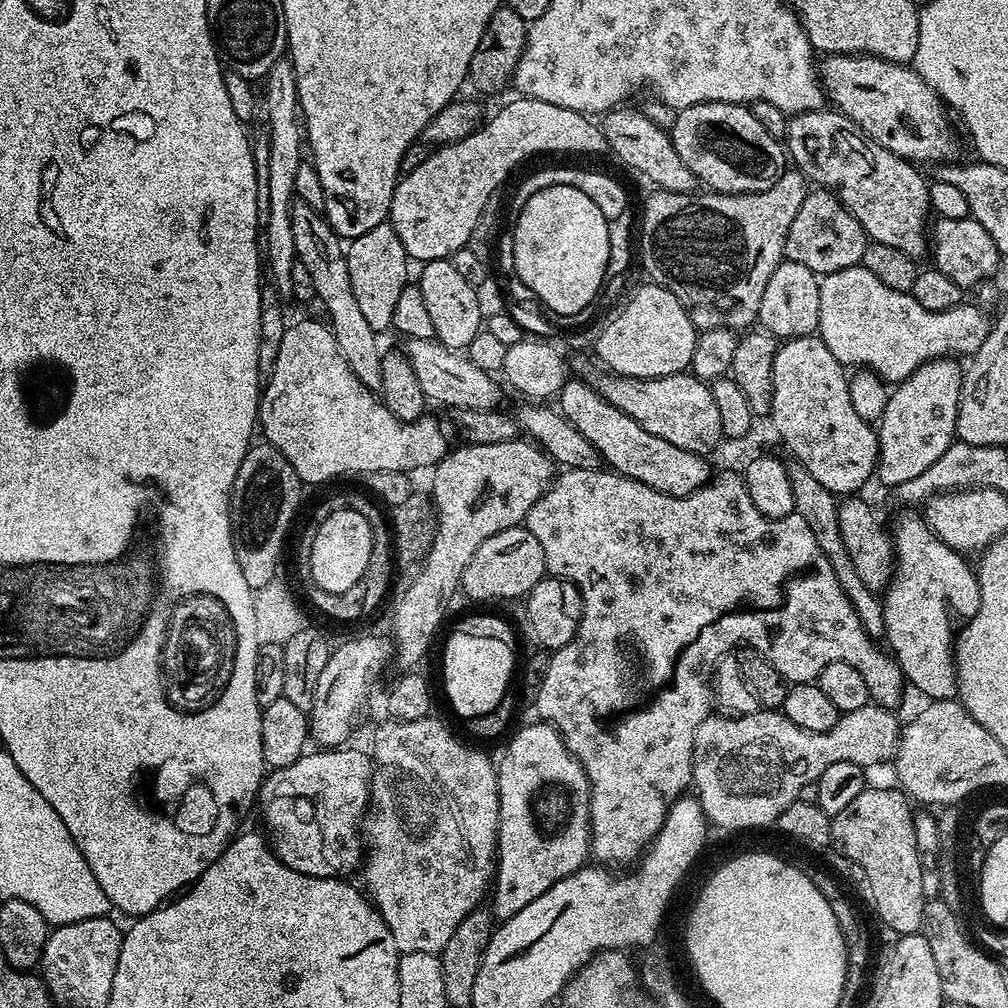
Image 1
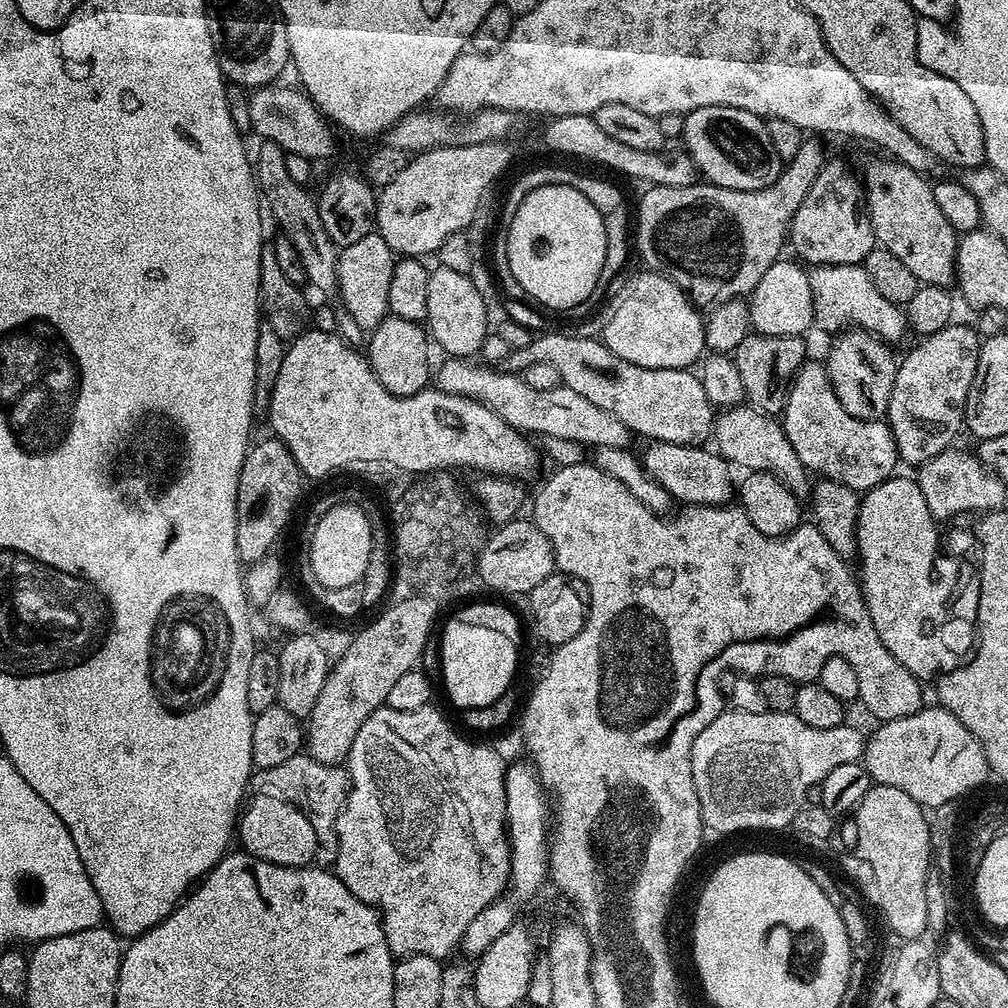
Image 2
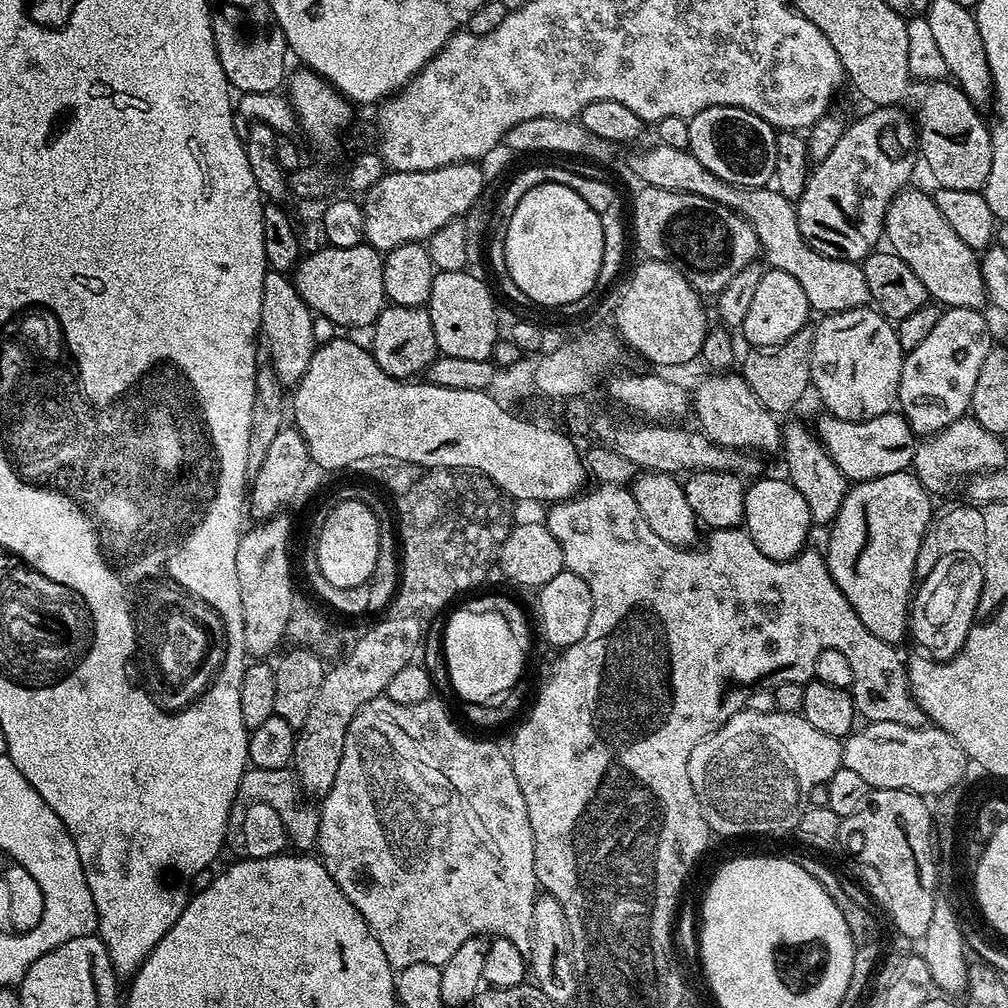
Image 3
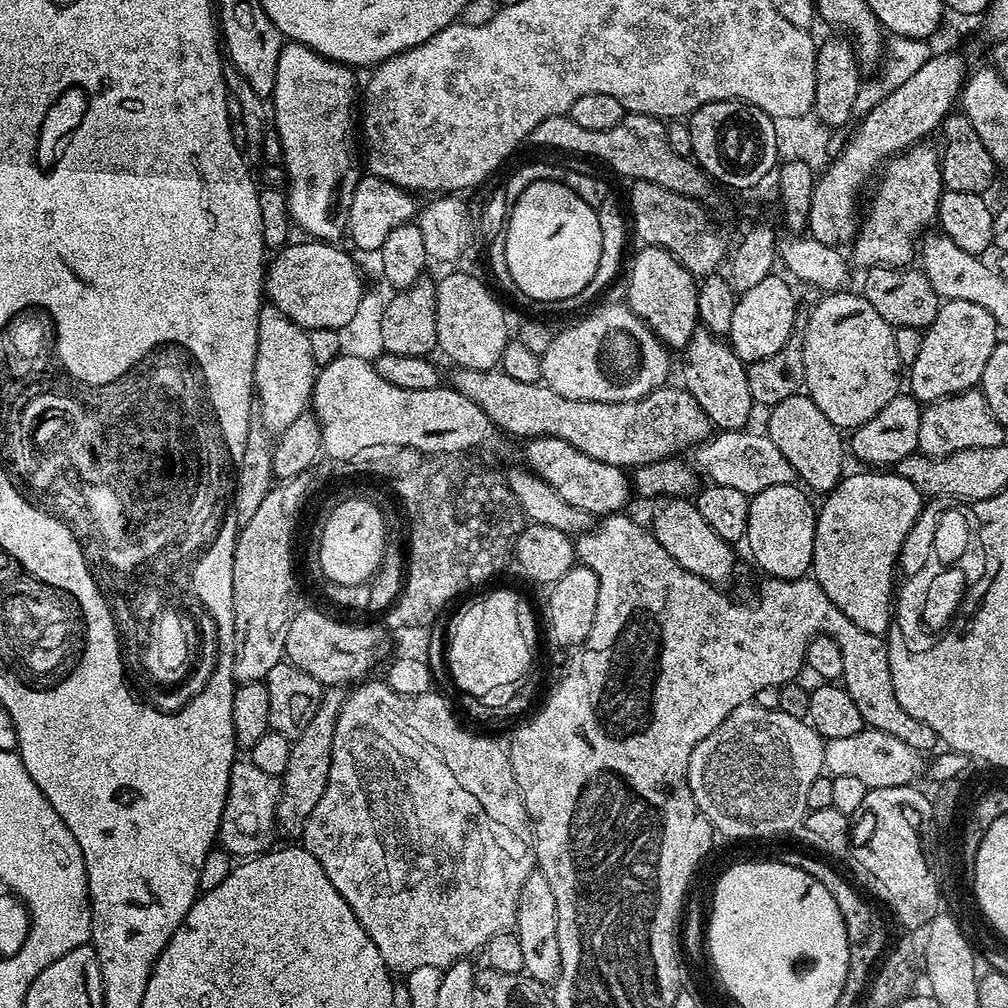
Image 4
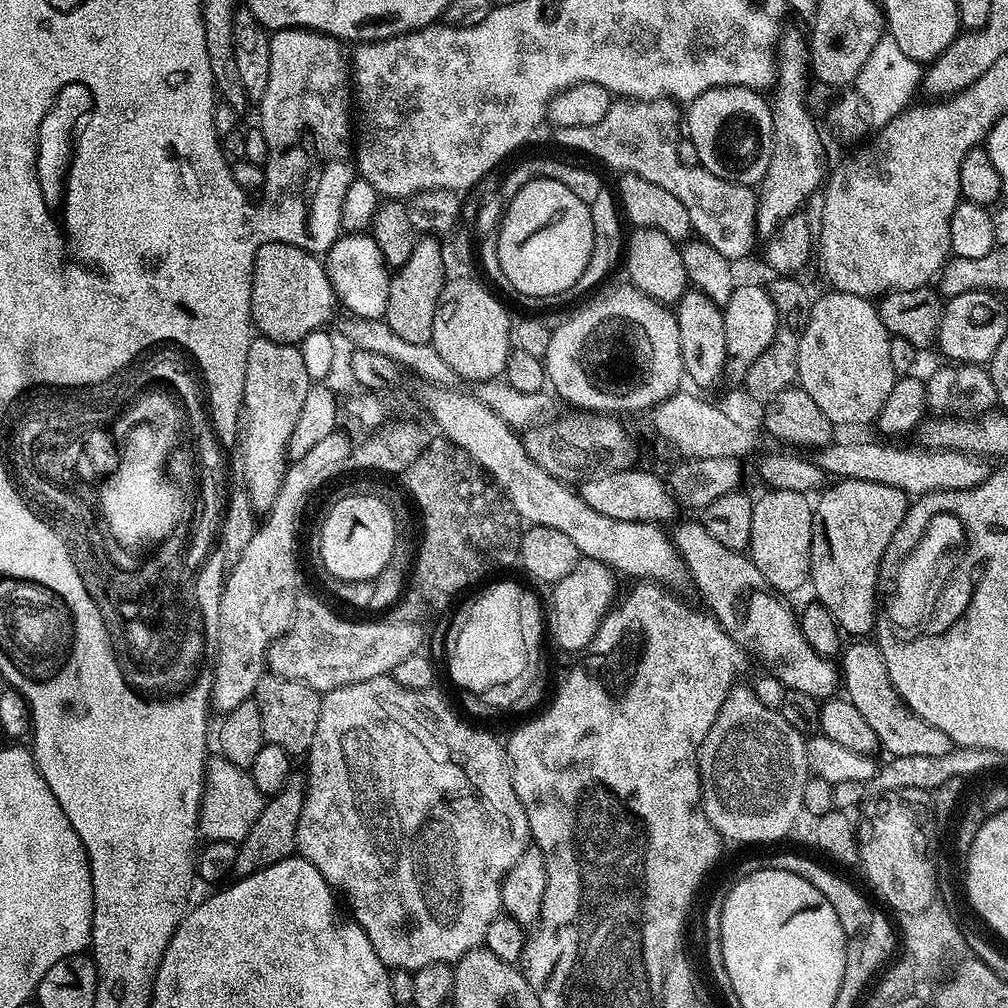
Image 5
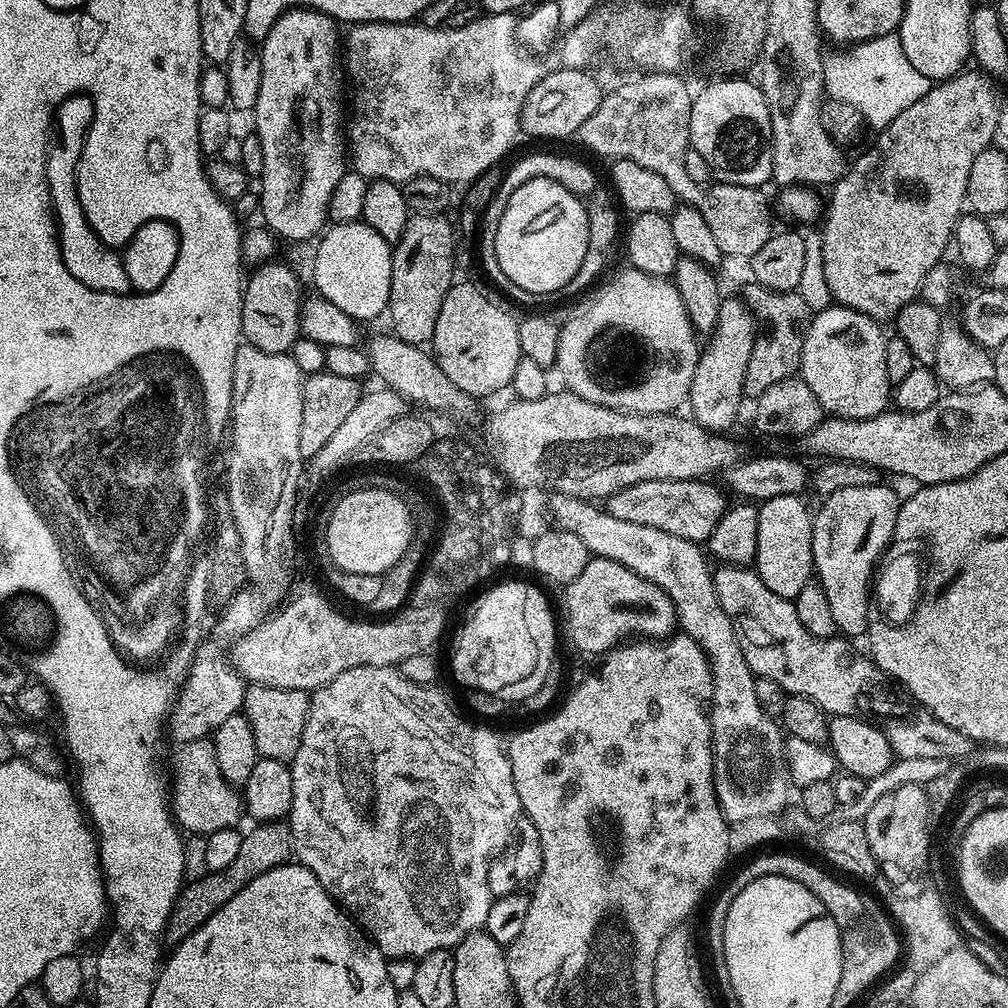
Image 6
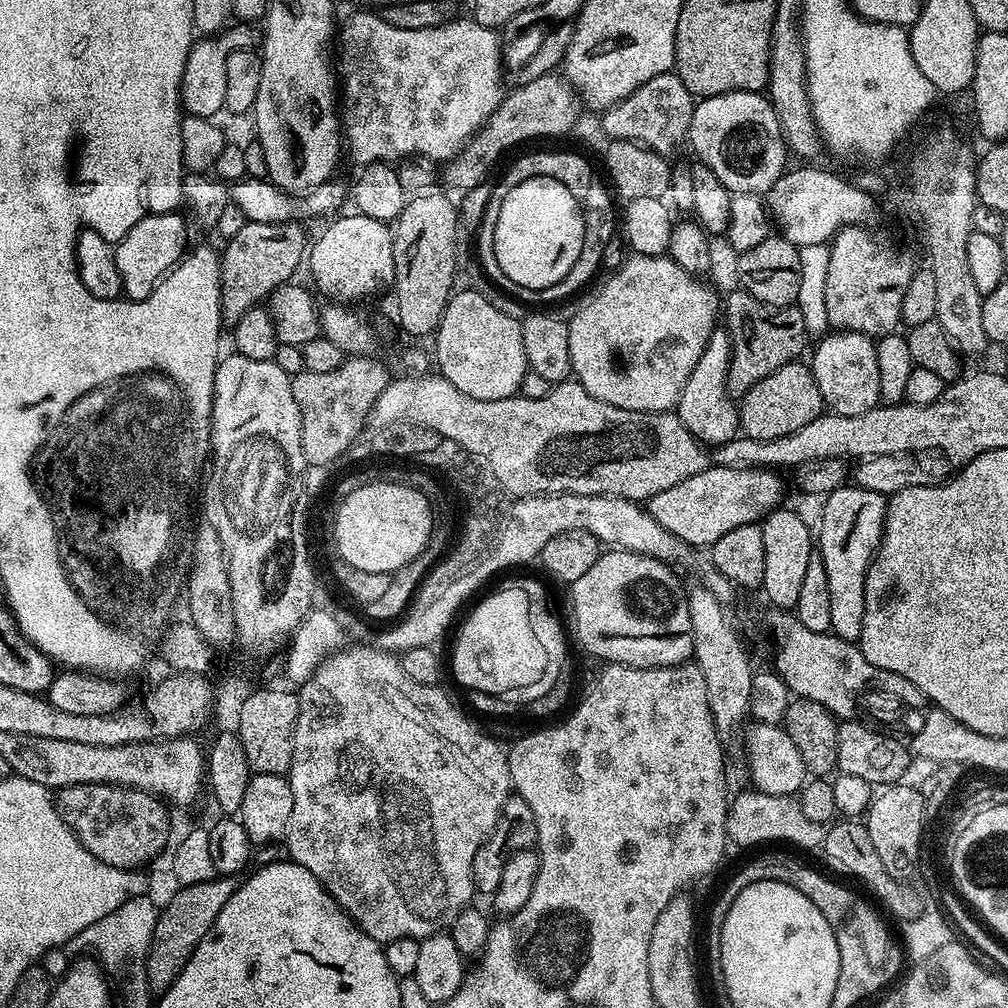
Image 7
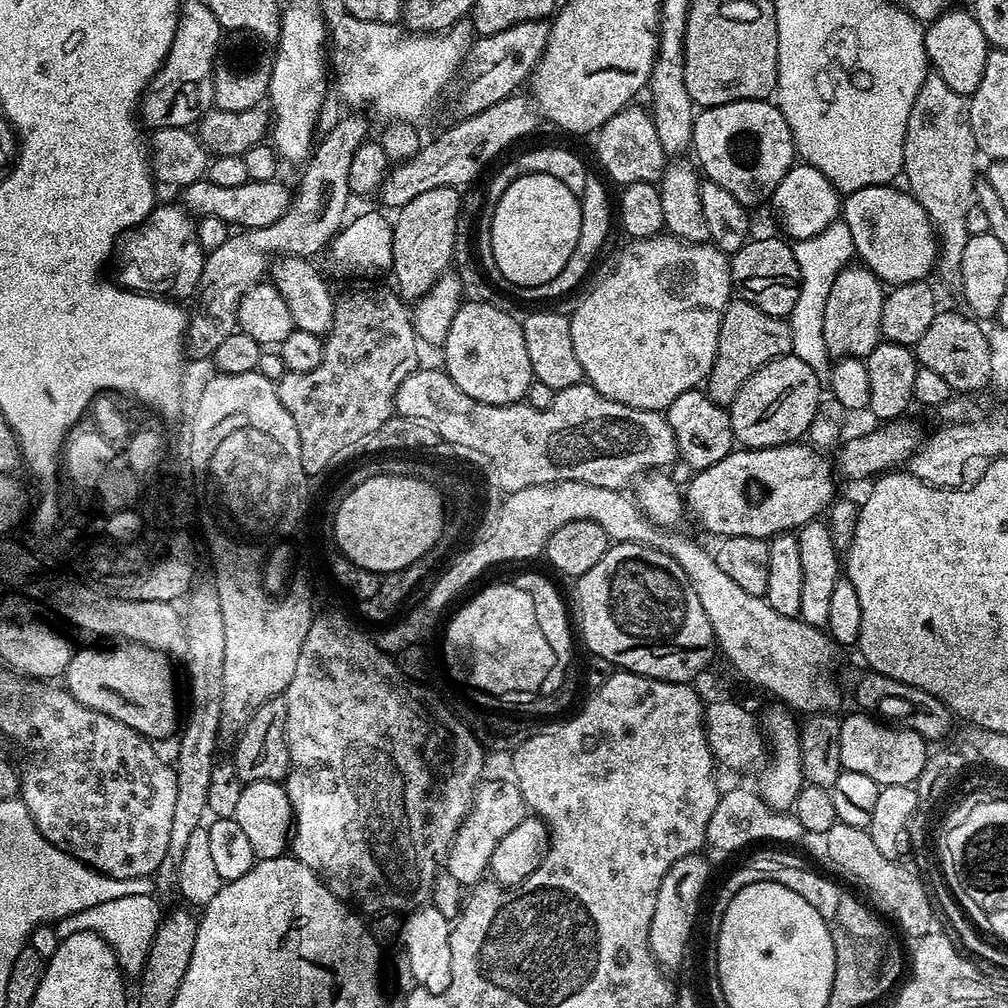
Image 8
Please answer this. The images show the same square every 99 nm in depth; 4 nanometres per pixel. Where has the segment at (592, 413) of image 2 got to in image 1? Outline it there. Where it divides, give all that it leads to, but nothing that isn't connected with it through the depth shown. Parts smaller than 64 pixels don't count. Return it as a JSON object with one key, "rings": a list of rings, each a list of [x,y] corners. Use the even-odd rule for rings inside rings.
{"rings":[[[435,338],[405,339],[403,343],[402,351],[414,370],[414,378],[418,378],[418,386],[422,386],[422,394],[433,405],[445,404],[446,407],[452,408],[451,410],[469,408],[487,412],[501,407],[501,381],[491,372],[478,370],[478,366],[474,366],[474,362],[470,362],[467,355],[447,348]]]}

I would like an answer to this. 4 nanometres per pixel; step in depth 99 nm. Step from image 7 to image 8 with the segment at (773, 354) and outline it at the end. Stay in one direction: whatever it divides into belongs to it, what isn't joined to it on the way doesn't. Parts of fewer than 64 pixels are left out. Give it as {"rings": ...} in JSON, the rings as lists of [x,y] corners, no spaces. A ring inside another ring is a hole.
{"rings":[[[736,298],[724,307],[722,322],[718,330],[718,350],[714,358],[714,366],[706,381],[708,397],[719,408],[728,408],[742,390],[746,378],[754,374],[766,362],[779,356],[787,356],[792,351],[792,335],[787,319],[783,316],[771,316],[758,306]]]}

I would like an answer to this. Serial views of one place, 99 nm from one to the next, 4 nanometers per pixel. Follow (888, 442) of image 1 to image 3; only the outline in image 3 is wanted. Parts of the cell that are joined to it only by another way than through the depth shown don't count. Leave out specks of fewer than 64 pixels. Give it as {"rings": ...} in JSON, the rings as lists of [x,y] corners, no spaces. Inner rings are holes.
{"rings":[[[944,308],[940,313],[934,331],[914,350],[906,353],[900,379],[899,411],[908,420],[908,425],[917,437],[927,438],[940,432],[950,422],[960,420],[972,406],[974,382],[978,382],[978,370],[986,362],[986,354],[994,347],[994,341],[987,330],[984,312],[979,308]]]}

